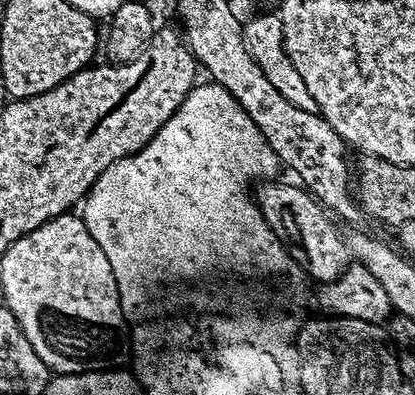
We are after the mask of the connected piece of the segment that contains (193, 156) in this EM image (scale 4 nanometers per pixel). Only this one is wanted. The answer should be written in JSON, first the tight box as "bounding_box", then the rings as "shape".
{"bounding_box":[81,84,280,319],"shape":[[[217,84],[209,85],[195,85],[194,89],[186,95],[186,99],[178,105],[174,115],[151,136],[146,145],[140,147],[134,154],[116,160],[108,169],[102,171],[102,175],[94,181],[93,186],[90,187],[90,193],[81,203],[82,223],[88,228],[92,240],[96,240],[96,244],[100,244],[100,252],[104,252],[104,256],[108,256],[108,264],[112,264],[112,276],[116,280],[123,319],[127,316],[134,316],[134,314],[154,314],[154,312],[166,314],[183,308],[206,312],[204,282],[198,278],[204,271],[204,266],[226,266],[227,264],[234,266],[234,258],[250,258],[250,242],[242,242],[242,226],[258,226],[258,218],[250,218],[250,210],[242,210],[246,201],[251,198],[246,190],[246,178],[273,179],[277,175],[274,173],[277,172],[278,166],[280,167],[280,159],[276,151],[268,144],[265,136],[256,128],[256,124],[248,116],[248,112],[244,112],[242,105],[224,87]]]}

